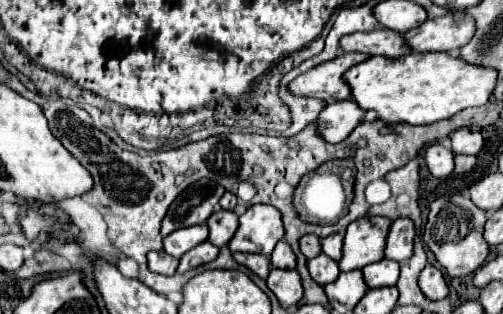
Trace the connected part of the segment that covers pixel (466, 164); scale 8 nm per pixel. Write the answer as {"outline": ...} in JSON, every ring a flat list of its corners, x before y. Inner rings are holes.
{"outline":[[455,155,455,173,469,173,477,165,477,157,473,155]]}

